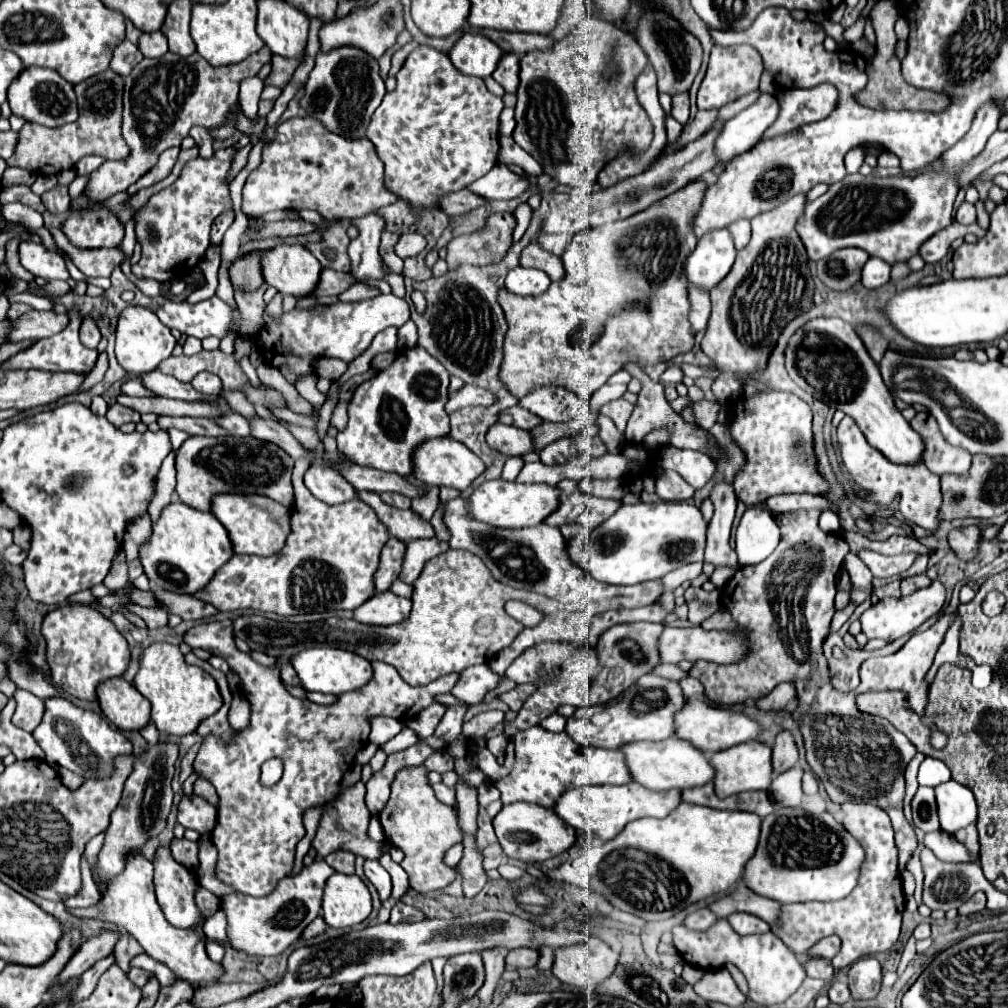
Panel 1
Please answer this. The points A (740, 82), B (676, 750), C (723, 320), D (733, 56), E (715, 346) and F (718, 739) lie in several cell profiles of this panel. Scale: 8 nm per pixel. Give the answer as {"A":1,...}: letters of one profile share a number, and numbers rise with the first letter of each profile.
{"A":1,"B":2,"C":3,"D":1,"E":3,"F":4}

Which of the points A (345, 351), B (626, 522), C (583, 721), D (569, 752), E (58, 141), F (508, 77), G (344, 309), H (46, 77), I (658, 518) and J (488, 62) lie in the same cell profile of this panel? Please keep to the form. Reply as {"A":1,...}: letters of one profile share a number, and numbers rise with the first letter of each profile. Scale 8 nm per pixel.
{"A":1,"B":2,"C":3,"D":4,"E":5,"F":6,"G":1,"H":7,"I":2,"J":8}

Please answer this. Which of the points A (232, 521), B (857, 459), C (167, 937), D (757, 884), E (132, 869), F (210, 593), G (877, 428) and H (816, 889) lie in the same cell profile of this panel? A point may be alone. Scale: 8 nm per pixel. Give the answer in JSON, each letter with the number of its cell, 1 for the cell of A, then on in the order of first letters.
{"A":1,"B":2,"C":3,"D":4,"E":3,"F":5,"G":6,"H":4}

